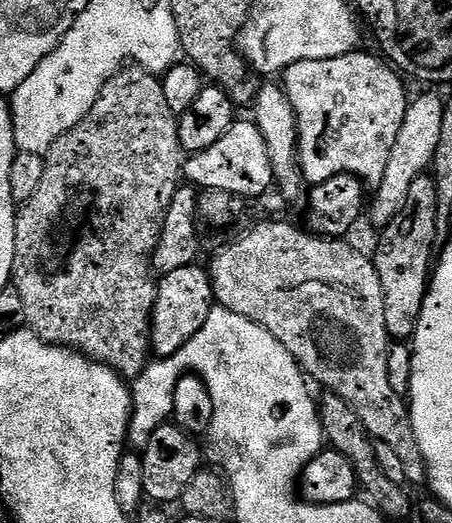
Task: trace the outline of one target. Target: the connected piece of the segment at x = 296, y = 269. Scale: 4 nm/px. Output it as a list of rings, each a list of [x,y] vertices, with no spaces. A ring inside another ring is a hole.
[[[263,221],[257,225],[235,239],[240,241],[225,246],[209,264],[216,302],[222,308],[265,327],[269,335],[293,355],[314,384],[316,381],[324,385],[322,388],[326,392],[345,399],[372,438],[389,443],[389,447],[397,451],[401,463],[405,463],[405,475],[412,486],[424,484],[428,480],[427,463],[413,431],[408,402],[397,395],[389,383],[389,351],[393,339],[385,327],[385,291],[374,260],[361,250],[346,245],[346,240],[328,239],[302,228],[299,230],[287,221]]]

